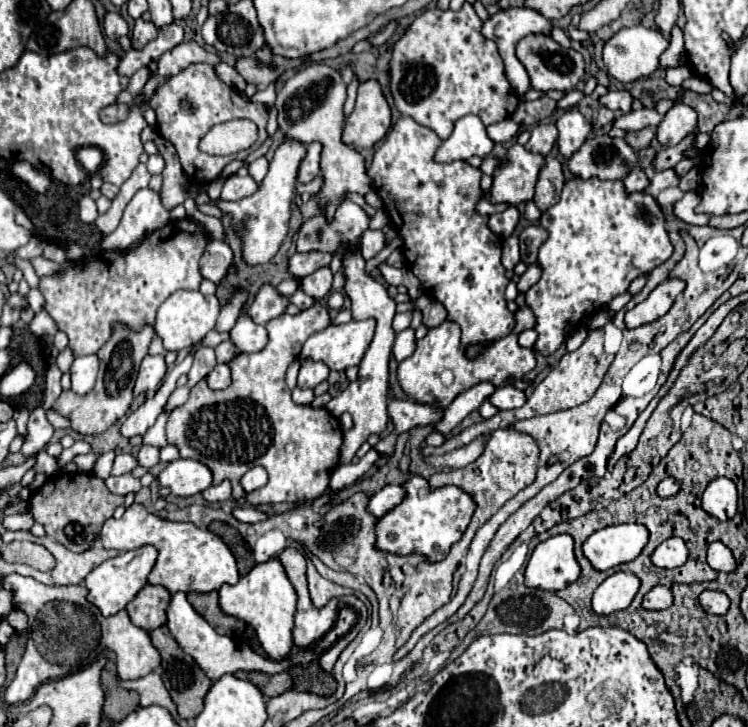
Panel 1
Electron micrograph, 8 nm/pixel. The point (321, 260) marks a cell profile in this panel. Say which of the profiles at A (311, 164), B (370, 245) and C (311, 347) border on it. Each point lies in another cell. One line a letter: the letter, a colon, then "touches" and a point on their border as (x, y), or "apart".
A: apart
B: apart
C: apart

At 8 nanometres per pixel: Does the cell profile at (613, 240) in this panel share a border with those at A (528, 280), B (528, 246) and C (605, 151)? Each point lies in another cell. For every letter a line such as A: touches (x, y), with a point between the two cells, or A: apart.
A: touches (538, 279)
B: touches (544, 241)
C: touches (598, 178)

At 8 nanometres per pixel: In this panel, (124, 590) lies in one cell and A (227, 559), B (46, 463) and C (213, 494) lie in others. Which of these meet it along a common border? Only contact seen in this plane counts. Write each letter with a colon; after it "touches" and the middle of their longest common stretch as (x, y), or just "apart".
A: touches (140, 547)
B: apart
C: apart

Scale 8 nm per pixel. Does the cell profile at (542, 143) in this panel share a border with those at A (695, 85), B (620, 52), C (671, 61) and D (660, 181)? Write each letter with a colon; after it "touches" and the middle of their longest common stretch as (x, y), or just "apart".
A: apart
B: apart
C: apart
D: apart

